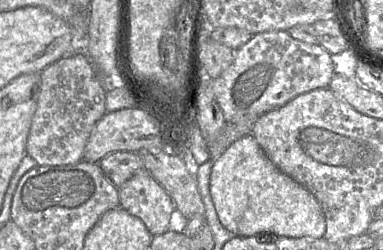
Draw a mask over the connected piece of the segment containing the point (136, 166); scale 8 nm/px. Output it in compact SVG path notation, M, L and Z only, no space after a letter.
M127 151L108 154L100 160L99 165L107 178L118 188L135 174L145 170L138 153Z

